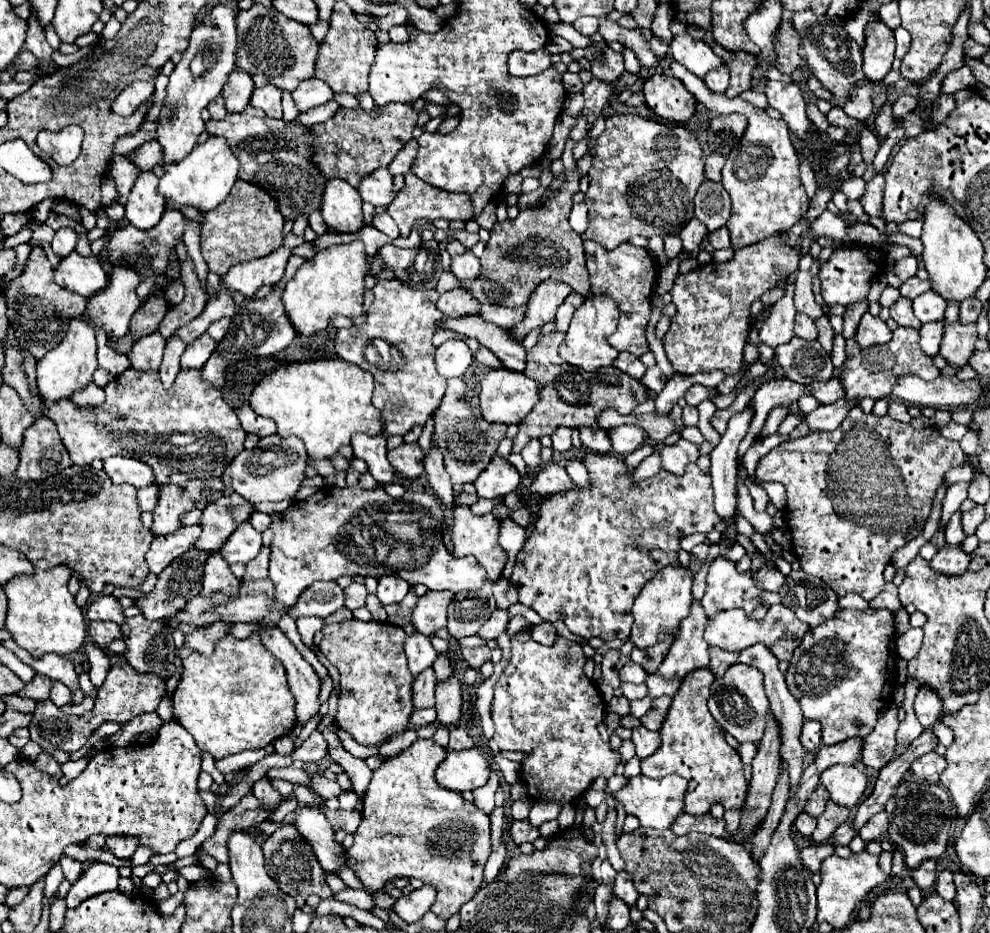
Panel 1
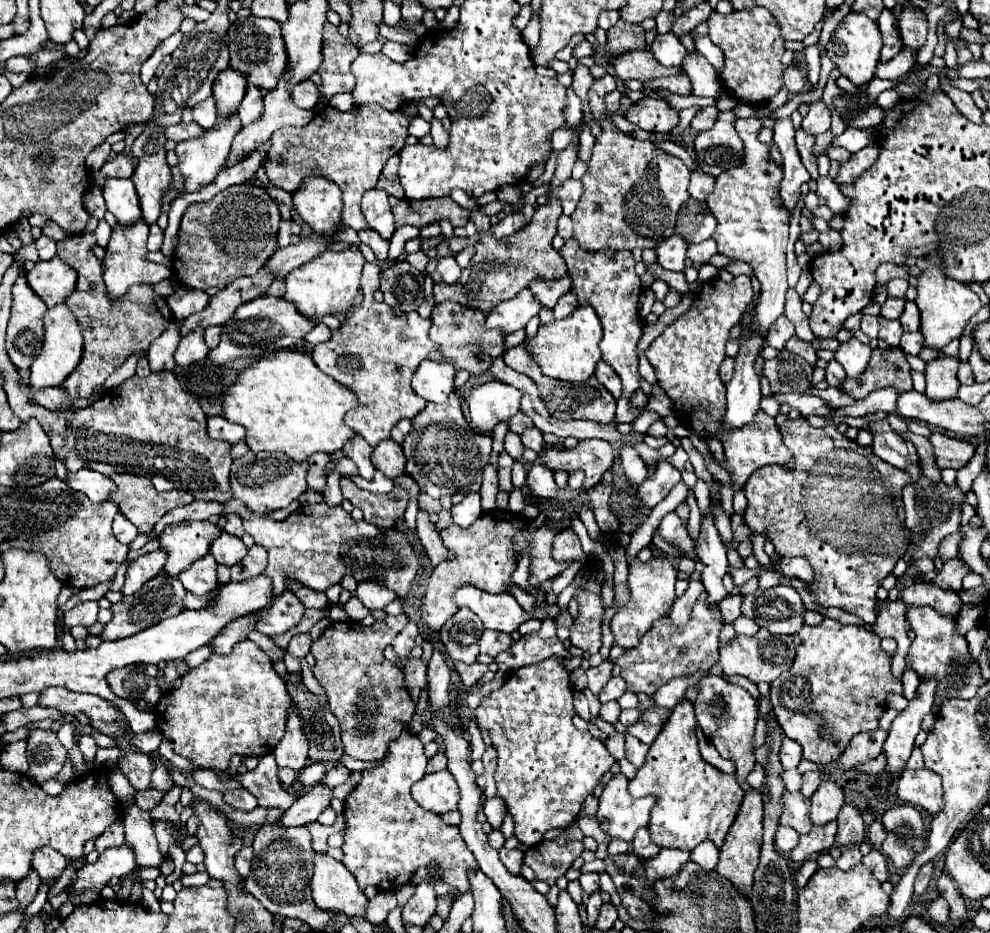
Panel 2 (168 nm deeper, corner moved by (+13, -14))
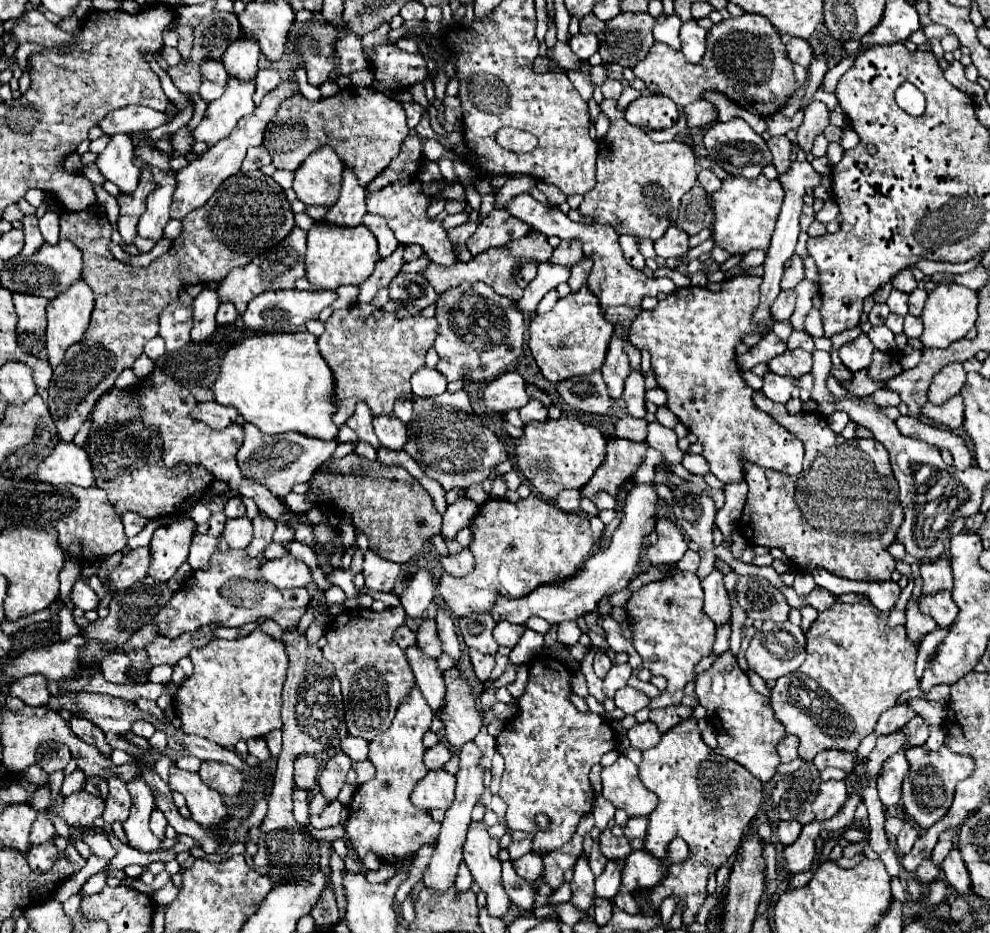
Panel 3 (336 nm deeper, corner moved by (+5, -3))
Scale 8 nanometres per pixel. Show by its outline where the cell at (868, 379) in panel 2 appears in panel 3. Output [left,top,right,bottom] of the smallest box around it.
[868,351,902,379]

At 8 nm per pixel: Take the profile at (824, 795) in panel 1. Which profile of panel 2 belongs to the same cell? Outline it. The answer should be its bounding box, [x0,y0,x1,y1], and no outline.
[780,792,812,834]

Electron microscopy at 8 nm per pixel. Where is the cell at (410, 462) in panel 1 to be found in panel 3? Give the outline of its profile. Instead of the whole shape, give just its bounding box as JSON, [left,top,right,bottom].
[374,413,408,451]

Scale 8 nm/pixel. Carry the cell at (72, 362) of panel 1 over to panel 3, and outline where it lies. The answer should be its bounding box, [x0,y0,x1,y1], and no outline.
[48,279,94,367]

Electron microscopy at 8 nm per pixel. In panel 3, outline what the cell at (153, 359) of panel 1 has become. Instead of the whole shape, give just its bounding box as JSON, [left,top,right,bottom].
[144,335,164,361]

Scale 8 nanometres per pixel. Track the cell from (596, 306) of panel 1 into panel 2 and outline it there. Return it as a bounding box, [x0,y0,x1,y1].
[526,306,602,382]

